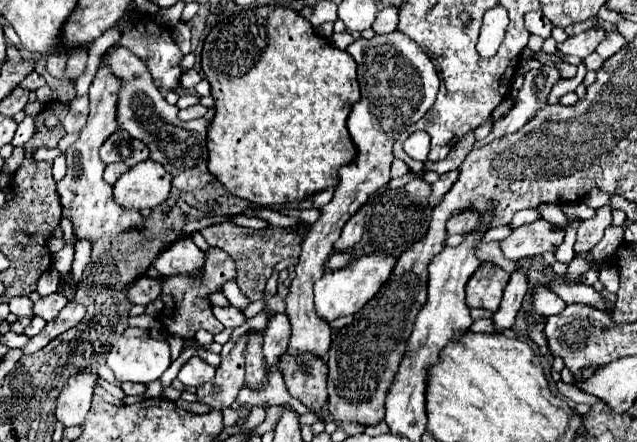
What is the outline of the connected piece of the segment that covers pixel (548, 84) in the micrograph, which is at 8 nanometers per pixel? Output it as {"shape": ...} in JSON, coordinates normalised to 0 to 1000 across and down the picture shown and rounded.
{"shape":[[[849,149],[846,158],[830,158],[824,167],[824,186],[815,204],[815,222],[812,222],[808,240],[802,244],[802,253],[793,267],[774,276],[771,303],[758,321],[752,321],[752,330],[765,326],[777,312],[796,308],[802,299],[812,299],[821,281],[827,281],[843,249],[859,240],[859,217],[878,176],[881,172],[871,149]]]}

